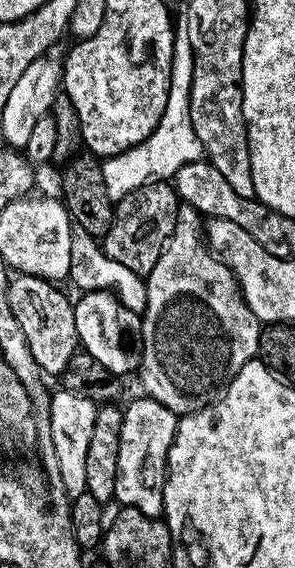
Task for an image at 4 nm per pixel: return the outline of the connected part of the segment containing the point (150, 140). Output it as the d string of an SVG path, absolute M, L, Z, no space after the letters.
M182 39L177 42L170 68L170 90L168 103L164 107L164 115L160 123L140 143L138 149L125 153L123 157L107 160L104 165L108 191L116 199L124 199L129 193L135 193L142 185L148 185L155 179L170 179L180 171L185 164L203 160L202 144L192 127L190 118L190 84L194 71L194 48L189 40Z

